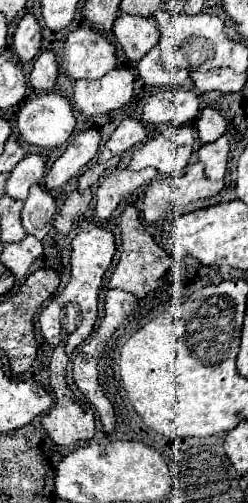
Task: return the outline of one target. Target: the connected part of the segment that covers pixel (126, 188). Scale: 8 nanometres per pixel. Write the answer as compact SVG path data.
M152 167L142 169L142 171L120 169L120 171L106 175L96 191L96 209L94 209L96 217L108 219L122 199L126 199L138 187L142 187L144 183L148 183L150 179L156 179L156 177L158 177L158 171Z

